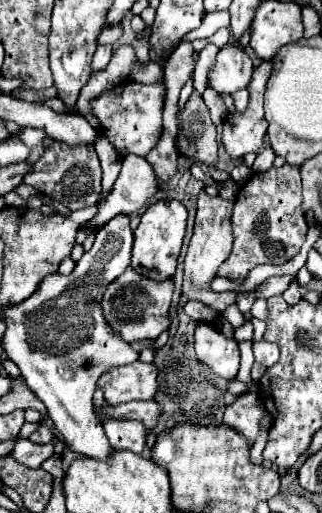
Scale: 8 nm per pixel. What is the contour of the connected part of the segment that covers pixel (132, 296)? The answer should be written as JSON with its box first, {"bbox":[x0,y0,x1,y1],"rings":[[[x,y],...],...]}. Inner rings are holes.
{"bbox":[101,266,173,342],"rings":[[[127,266],[127,270],[105,288],[101,308],[103,314],[107,314],[107,322],[111,324],[111,328],[115,328],[113,332],[119,334],[125,342],[157,338],[169,326],[169,306],[173,292],[173,278],[159,282],[141,276],[133,266]]]}

